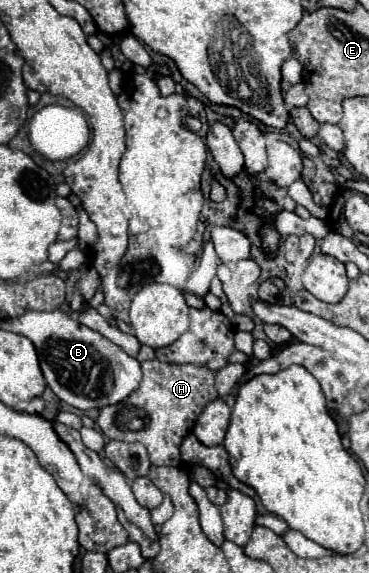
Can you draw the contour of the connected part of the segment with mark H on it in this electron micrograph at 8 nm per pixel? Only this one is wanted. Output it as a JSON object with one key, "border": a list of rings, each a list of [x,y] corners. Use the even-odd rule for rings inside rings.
{"border":[[[164,361],[142,363],[142,383],[124,401],[108,405],[100,411],[98,429],[108,439],[142,443],[152,459],[152,465],[180,465],[180,443],[192,431],[202,409],[218,399],[214,389],[214,371],[200,365],[170,365]]]}

